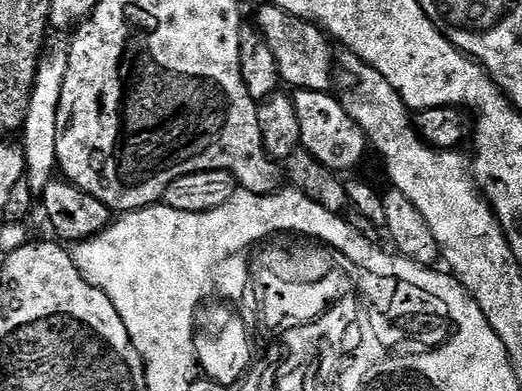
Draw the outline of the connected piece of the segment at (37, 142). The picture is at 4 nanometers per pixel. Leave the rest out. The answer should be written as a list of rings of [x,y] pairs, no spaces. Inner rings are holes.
[[[64,51],[53,52],[44,57],[33,83],[33,93],[29,95],[29,109],[25,123],[19,133],[19,147],[25,155],[25,181],[35,194],[44,194],[47,186],[55,178],[57,167],[57,123],[59,122],[59,102],[63,94],[63,82],[67,74],[68,55]]]

